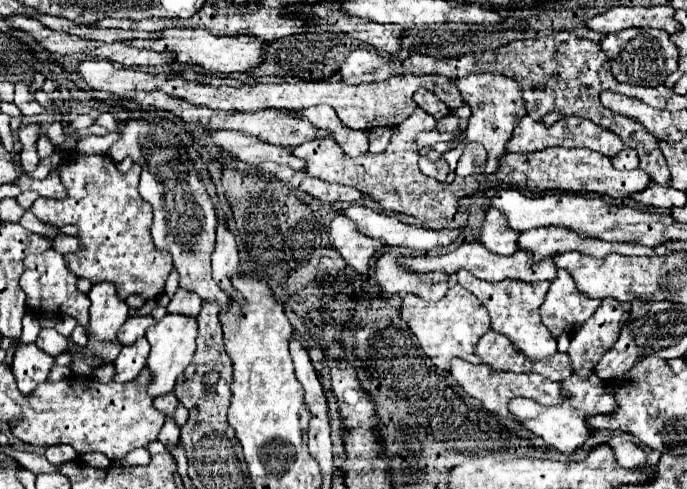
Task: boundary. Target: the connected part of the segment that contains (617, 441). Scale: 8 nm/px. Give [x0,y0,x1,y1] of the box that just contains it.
[610,434,648,468]

